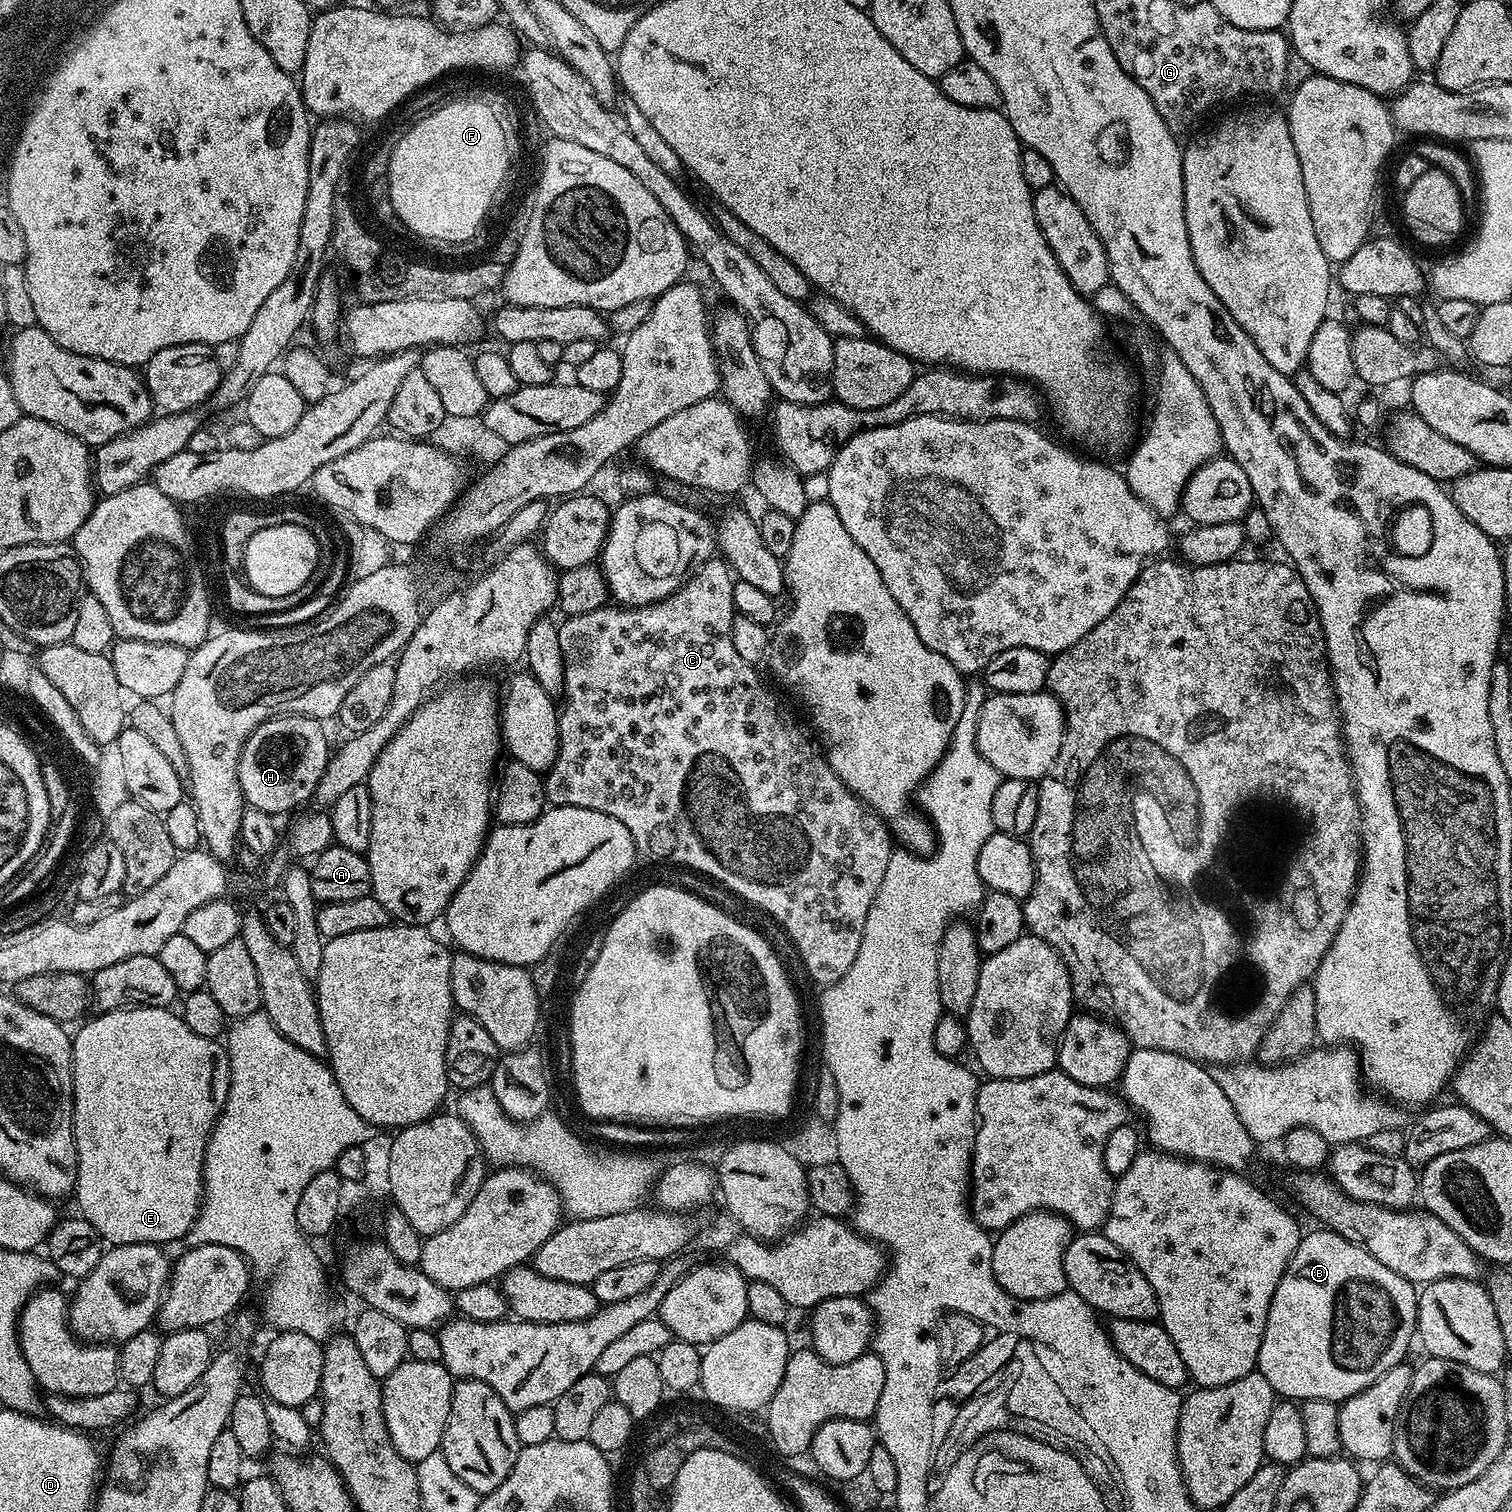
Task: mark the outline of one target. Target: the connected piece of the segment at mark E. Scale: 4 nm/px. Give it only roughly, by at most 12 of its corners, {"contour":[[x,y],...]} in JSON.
{"contour":[[168,1008],[72,1036],[79,1215],[183,1241],[230,1090]]}

